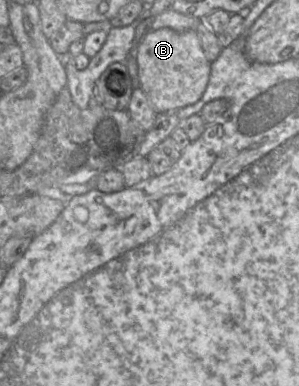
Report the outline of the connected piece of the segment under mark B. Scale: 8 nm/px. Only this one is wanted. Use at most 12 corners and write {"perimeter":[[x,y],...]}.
{"perimeter":[[148,31],[136,61],[157,114],[200,100],[212,64],[197,31]]}

